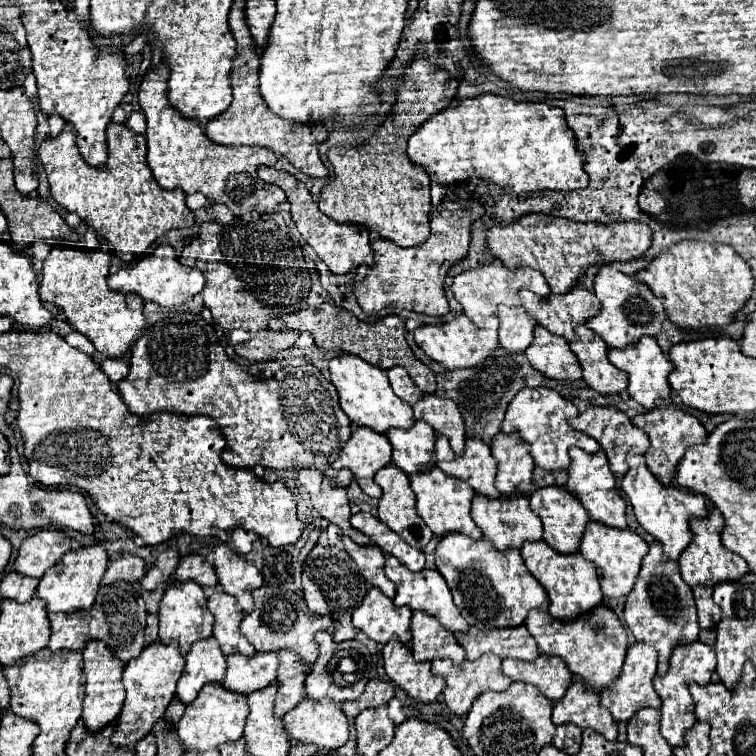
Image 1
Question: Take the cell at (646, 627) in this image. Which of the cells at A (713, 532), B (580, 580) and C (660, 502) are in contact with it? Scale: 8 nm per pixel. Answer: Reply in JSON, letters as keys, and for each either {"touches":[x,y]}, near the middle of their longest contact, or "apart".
{"A":{"touches":[691,591]},"B":"apart","C":{"touches":[662,552]}}

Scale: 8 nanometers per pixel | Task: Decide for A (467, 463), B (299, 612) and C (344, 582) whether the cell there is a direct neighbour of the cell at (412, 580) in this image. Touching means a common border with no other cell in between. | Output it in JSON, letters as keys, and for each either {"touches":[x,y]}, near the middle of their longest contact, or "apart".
{"A":"apart","B":"apart","C":"apart"}

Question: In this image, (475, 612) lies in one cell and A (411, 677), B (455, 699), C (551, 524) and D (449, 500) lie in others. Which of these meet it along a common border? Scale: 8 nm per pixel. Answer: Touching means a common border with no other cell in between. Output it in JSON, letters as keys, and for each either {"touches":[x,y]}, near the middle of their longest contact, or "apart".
{"A":"apart","B":"apart","C":"apart","D":{"touches":[462,534]}}

